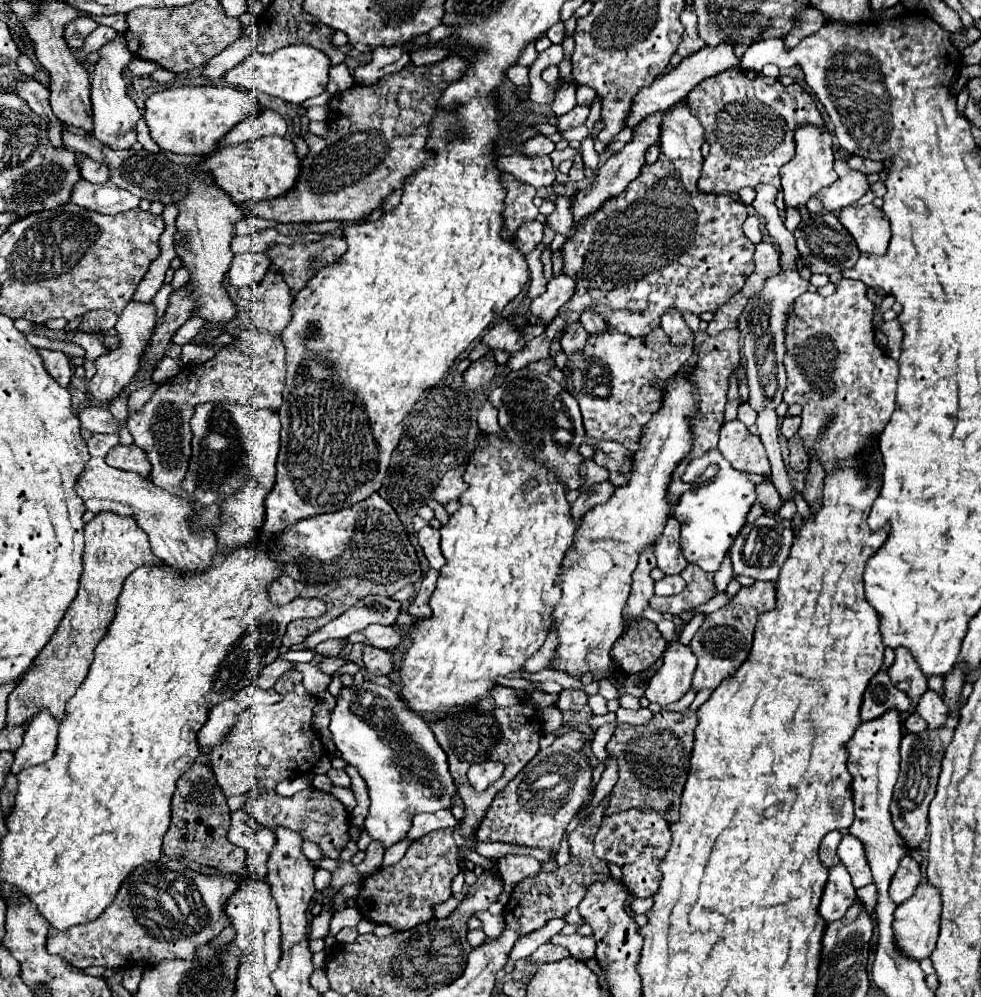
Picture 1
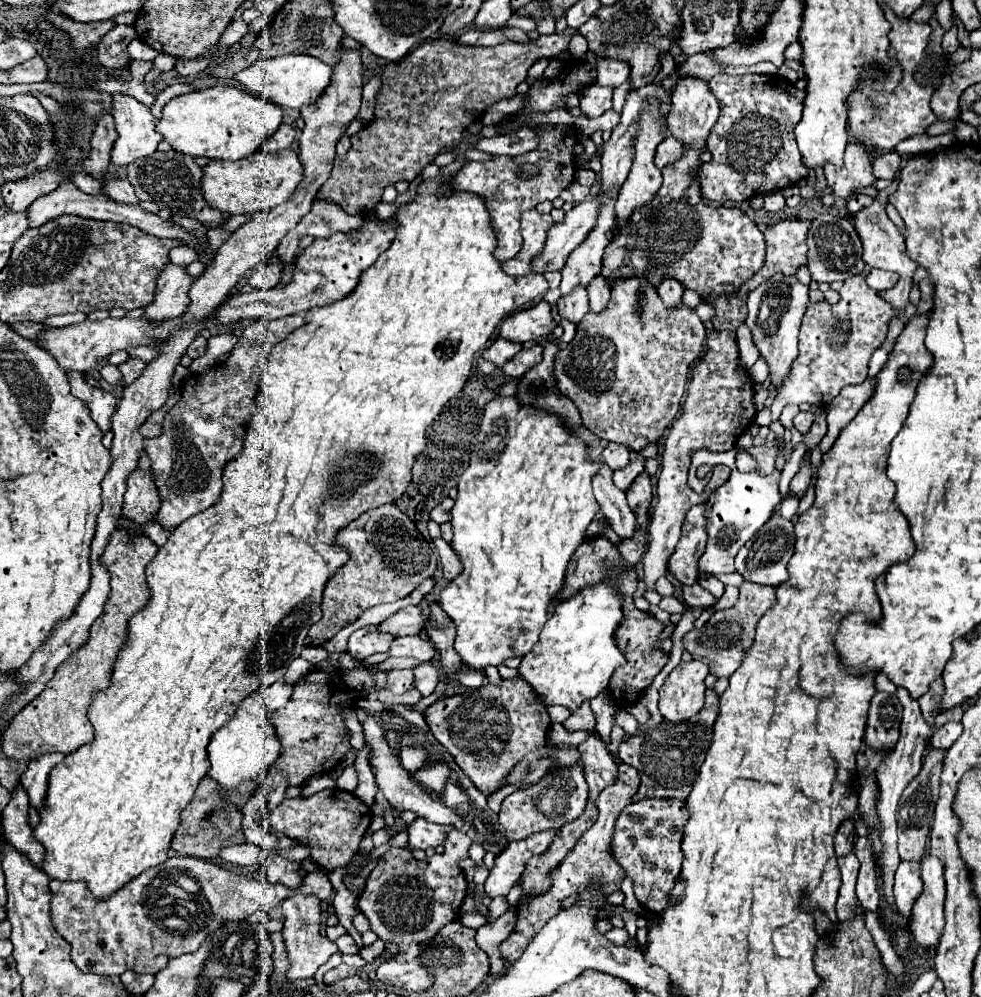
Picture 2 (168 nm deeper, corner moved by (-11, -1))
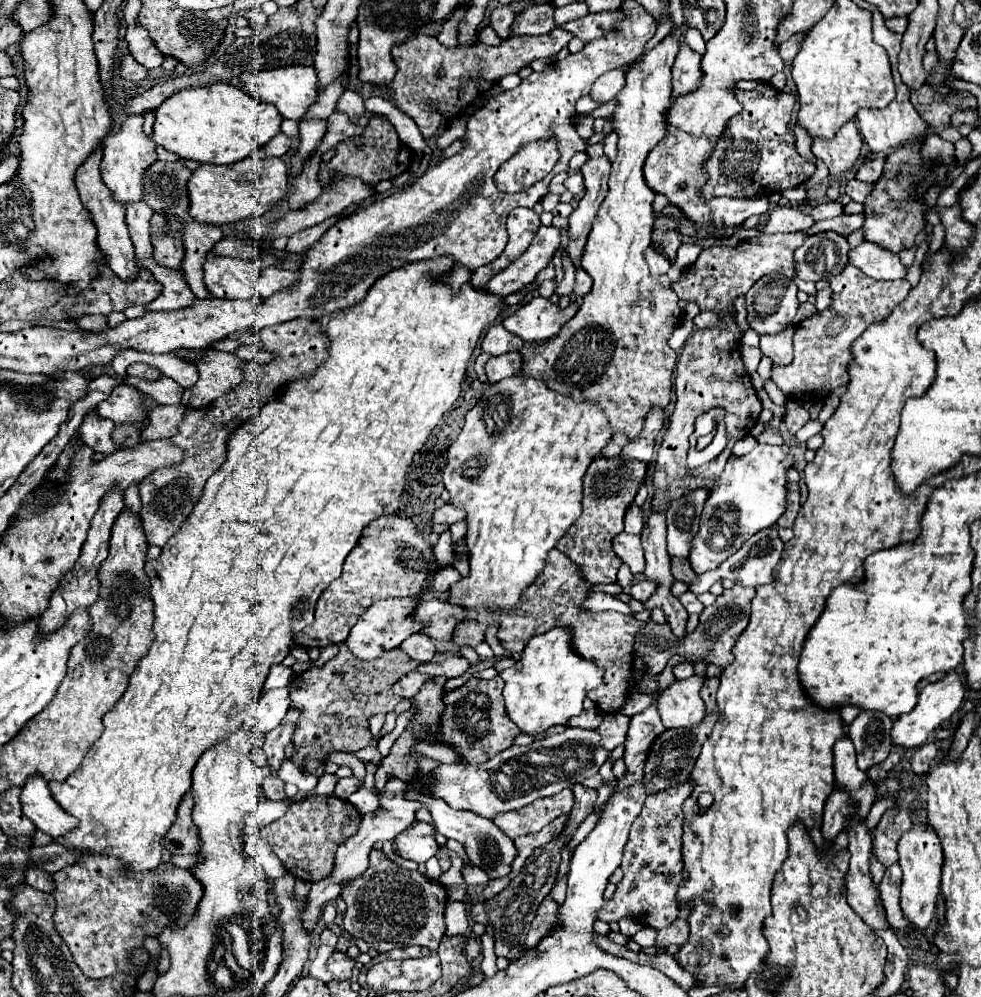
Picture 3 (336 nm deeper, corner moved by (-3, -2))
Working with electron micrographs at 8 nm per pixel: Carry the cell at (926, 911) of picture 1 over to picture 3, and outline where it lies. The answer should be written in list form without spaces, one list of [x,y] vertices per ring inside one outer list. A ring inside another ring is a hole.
[[[915,823],[913,829],[901,837],[897,851],[899,851],[899,865],[903,869],[901,909],[915,927],[925,929],[931,925],[935,917],[935,901],[939,895],[939,879],[943,867],[943,851],[939,847],[939,839],[933,829],[925,829],[919,823]]]

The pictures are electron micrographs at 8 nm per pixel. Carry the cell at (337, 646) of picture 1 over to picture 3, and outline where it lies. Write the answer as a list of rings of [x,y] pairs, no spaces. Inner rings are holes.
[[[383,599],[373,603],[361,617],[359,621],[353,625],[349,637],[343,641],[347,645],[347,649],[363,661],[371,661],[371,659],[379,659],[379,655],[383,655],[385,651],[391,651],[395,647],[401,645],[401,641],[405,641],[409,635],[413,635],[415,631],[419,631],[423,625],[413,623],[407,619],[409,613],[415,611],[415,601],[413,599]]]

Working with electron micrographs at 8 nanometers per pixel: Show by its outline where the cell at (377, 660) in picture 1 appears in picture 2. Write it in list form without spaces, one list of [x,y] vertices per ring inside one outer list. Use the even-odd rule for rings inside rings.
[[[391,670],[389,680],[387,680],[387,688],[393,694],[405,694],[407,690],[415,688],[413,670]]]

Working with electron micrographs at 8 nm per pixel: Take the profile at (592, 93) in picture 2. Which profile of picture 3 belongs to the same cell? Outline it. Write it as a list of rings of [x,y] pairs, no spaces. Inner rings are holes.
[[[613,69],[605,75],[601,75],[593,87],[591,87],[591,99],[599,105],[615,99],[615,95],[623,89],[623,83],[625,83],[625,71],[621,69]]]

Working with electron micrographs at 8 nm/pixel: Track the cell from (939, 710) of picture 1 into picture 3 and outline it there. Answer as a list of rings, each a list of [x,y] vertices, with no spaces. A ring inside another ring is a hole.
[[[929,741],[929,743],[925,743],[923,747],[919,747],[919,749],[913,753],[913,757],[911,757],[911,767],[913,767],[913,771],[919,773],[919,775],[927,773],[929,767],[931,767],[931,763],[937,759],[937,755],[939,755],[939,745],[937,745],[935,741]]]

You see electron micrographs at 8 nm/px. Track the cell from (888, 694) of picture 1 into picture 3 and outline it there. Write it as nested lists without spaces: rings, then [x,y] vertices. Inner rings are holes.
[[[865,711],[849,725],[849,739],[857,751],[857,765],[867,771],[887,759],[891,751],[891,727],[889,715],[867,715]]]

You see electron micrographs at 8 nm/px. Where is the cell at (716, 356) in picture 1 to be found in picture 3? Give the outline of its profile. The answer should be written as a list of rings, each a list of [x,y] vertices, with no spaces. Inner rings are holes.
[[[723,315],[723,317],[727,321],[727,327],[695,329],[691,337],[685,341],[685,347],[679,355],[677,377],[675,377],[677,403],[669,419],[669,427],[663,435],[663,443],[657,451],[657,461],[653,469],[653,489],[655,489],[651,499],[653,511],[667,511],[667,507],[671,507],[671,501],[679,499],[679,495],[687,495],[687,491],[695,491],[699,487],[711,489],[713,483],[723,473],[725,461],[731,455],[735,441],[743,439],[755,427],[759,413],[763,409],[751,385],[751,377],[741,361],[741,355],[737,353],[737,347],[741,343],[741,331],[731,315]],[[715,407],[725,409],[723,421],[727,427],[727,447],[711,463],[691,471],[687,469],[687,463],[685,463],[687,449],[689,449],[689,435],[693,433],[695,419]]]

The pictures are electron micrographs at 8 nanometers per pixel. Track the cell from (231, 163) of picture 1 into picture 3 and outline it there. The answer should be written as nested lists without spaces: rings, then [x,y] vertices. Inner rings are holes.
[[[247,157],[233,165],[201,165],[197,171],[193,171],[187,187],[191,197],[189,211],[197,221],[213,225],[231,225],[241,219],[265,215],[275,201],[287,195],[287,165],[283,163],[283,159],[257,159],[257,157]]]

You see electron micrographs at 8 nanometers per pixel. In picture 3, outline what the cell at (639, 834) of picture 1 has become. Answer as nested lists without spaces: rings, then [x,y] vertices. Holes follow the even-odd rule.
[[[683,783],[655,795],[649,795],[643,803],[641,813],[637,815],[629,841],[623,849],[623,879],[617,883],[615,895],[605,901],[599,919],[601,921],[619,921],[629,915],[639,923],[655,929],[669,927],[677,917],[675,893],[683,879],[683,859],[681,859],[681,835],[683,835],[683,803],[691,795],[693,785]]]

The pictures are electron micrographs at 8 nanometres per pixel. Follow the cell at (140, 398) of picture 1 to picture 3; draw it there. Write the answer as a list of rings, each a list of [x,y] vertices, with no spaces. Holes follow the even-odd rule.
[[[157,405],[149,411],[149,423],[141,433],[143,441],[167,439],[177,433],[177,423],[183,419],[183,405]]]

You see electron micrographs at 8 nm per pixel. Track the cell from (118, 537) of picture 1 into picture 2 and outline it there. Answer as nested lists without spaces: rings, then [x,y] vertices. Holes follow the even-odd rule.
[[[115,530],[115,538],[111,538],[111,546],[103,552],[103,564],[111,572],[111,594],[105,602],[103,614],[91,624],[89,640],[83,648],[75,650],[69,660],[65,660],[47,682],[45,690],[29,702],[15,718],[9,722],[7,730],[3,732],[1,750],[7,758],[21,762],[21,760],[35,760],[49,752],[71,754],[81,746],[91,744],[93,740],[93,726],[87,718],[87,710],[91,706],[93,694],[107,690],[111,684],[111,670],[121,646],[127,642],[127,624],[129,618],[143,610],[151,598],[151,590],[147,586],[145,566],[155,558],[157,546],[143,538],[143,542],[135,542],[131,550],[123,546],[123,534]]]

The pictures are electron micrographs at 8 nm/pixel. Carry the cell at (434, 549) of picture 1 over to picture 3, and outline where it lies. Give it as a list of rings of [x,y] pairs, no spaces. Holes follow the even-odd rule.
[[[445,565],[441,567],[437,573],[435,573],[435,579],[433,579],[433,589],[435,591],[449,591],[451,583],[459,581],[461,575],[457,569],[453,569],[453,565]]]

